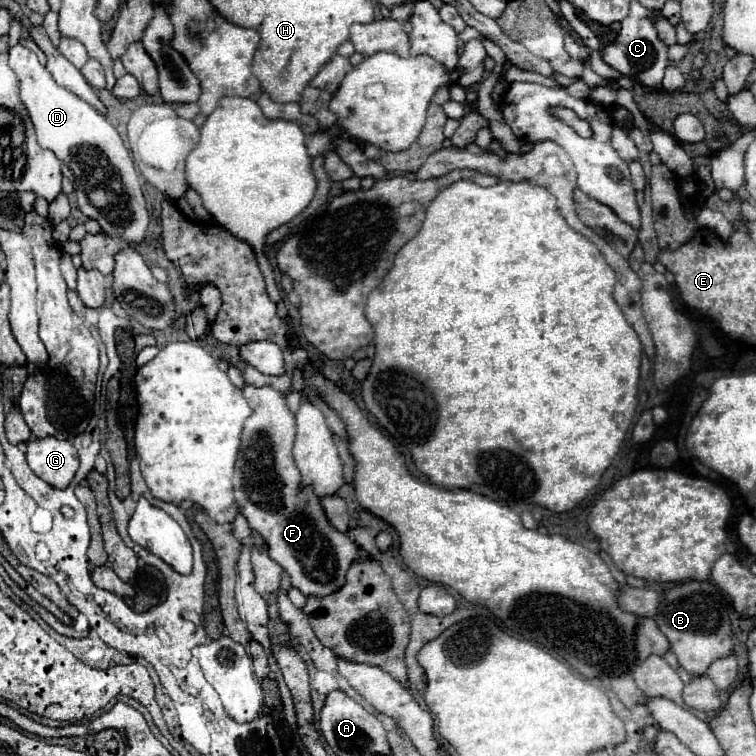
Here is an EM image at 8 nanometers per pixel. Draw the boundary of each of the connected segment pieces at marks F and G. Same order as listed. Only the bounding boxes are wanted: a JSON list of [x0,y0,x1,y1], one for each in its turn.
[[234,386,358,598],[26,438,78,488]]

